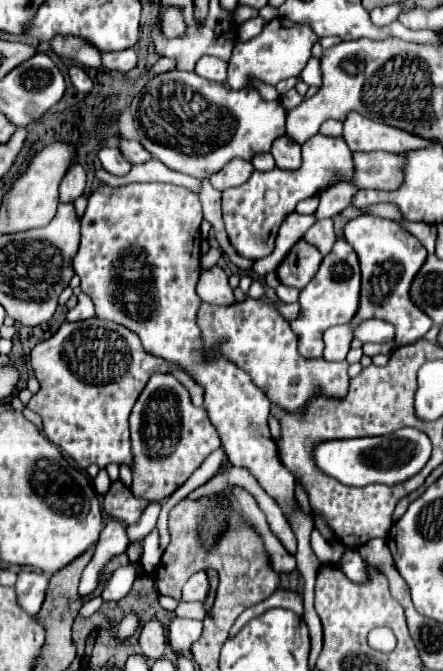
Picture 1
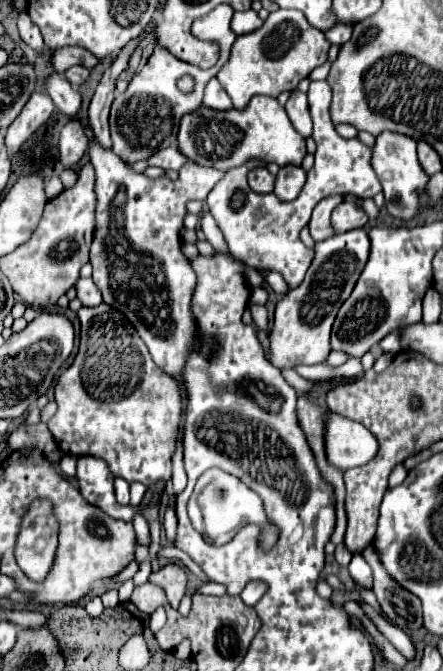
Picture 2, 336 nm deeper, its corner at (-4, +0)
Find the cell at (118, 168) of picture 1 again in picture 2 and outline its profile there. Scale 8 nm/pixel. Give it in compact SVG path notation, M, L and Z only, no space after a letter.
M174 145L174 147L166 147L162 151L158 151L158 155L152 155L148 159L148 165L156 165L156 167L162 167L162 169L180 169L184 163L186 163L186 155L180 153L180 149Z

